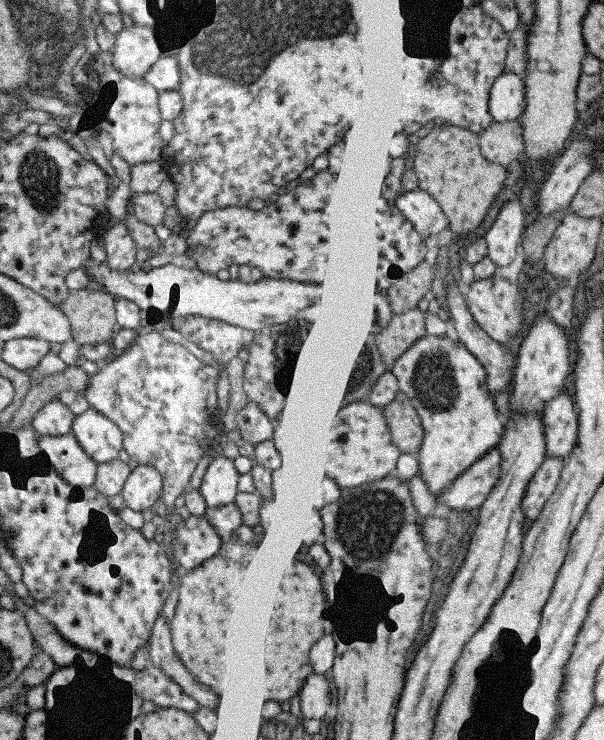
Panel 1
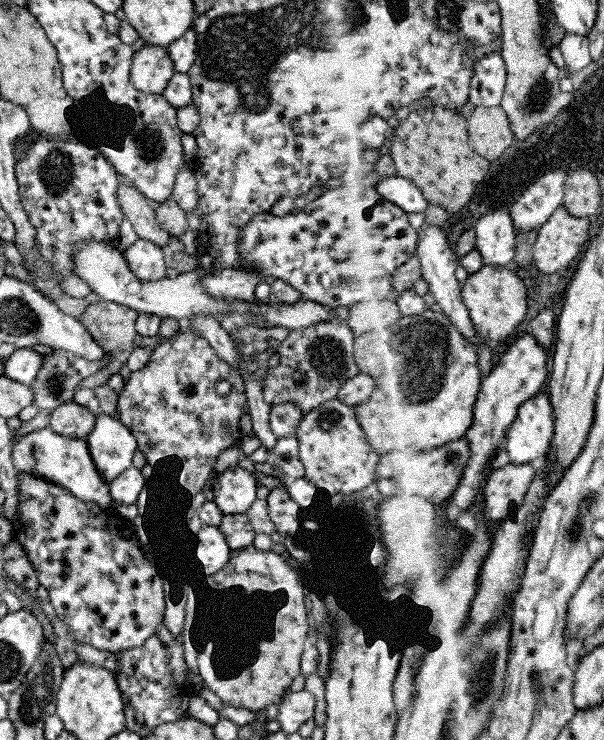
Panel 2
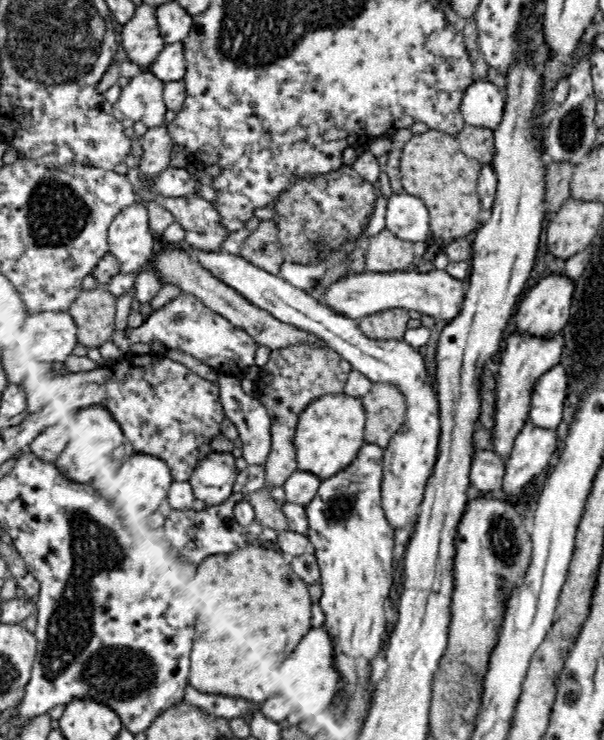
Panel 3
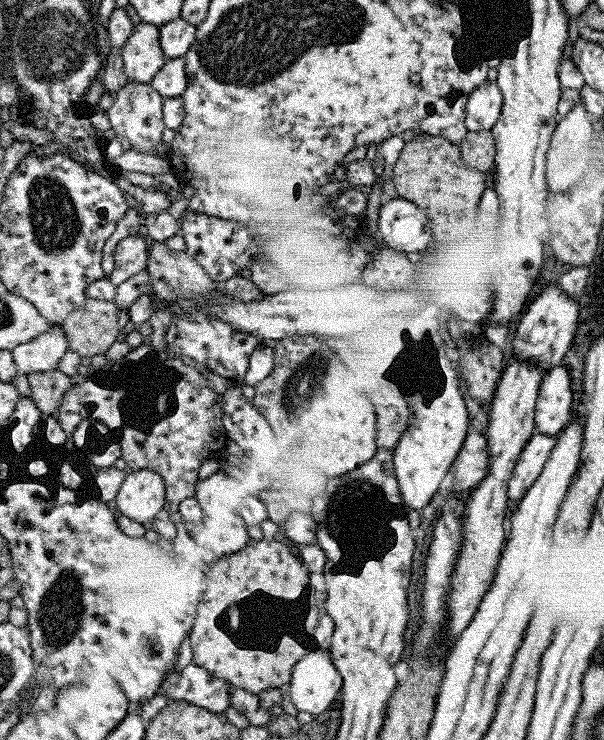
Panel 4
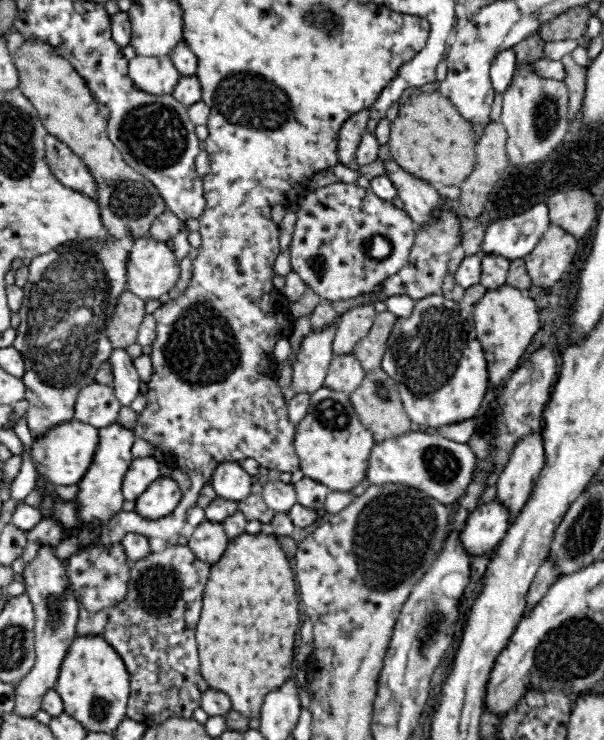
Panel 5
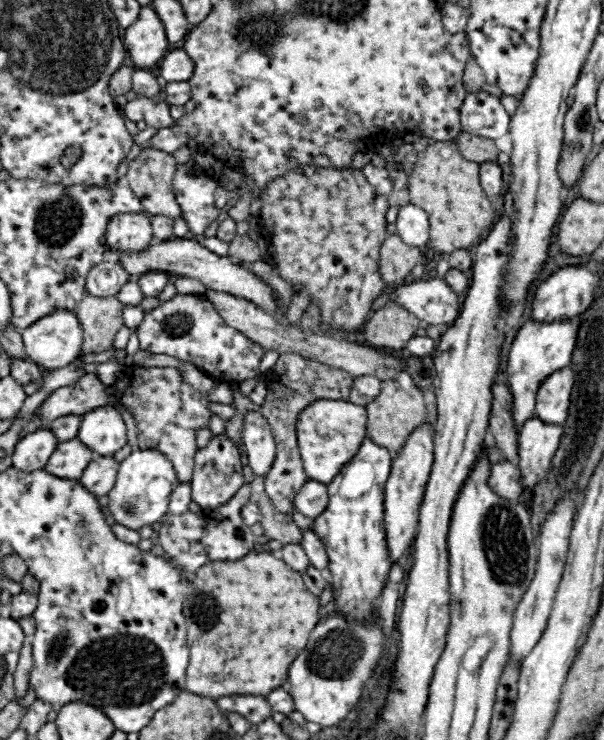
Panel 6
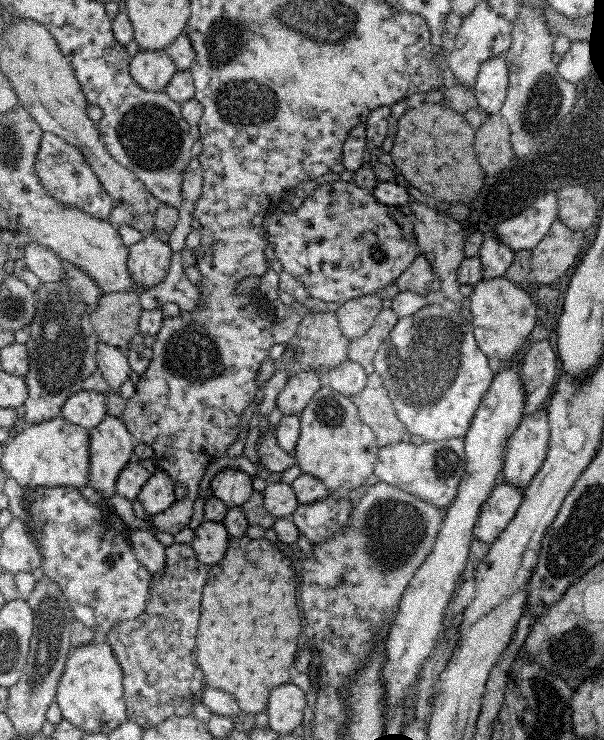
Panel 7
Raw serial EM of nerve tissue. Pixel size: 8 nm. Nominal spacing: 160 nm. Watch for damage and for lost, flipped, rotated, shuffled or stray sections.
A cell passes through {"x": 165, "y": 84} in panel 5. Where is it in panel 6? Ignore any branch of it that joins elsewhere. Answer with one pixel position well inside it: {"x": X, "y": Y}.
{"x": 146, "y": 41}

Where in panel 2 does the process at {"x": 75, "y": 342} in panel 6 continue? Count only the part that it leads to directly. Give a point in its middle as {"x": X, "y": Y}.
{"x": 24, "y": 366}

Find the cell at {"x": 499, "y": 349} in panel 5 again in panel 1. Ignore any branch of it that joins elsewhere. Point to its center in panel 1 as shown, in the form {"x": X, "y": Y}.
{"x": 493, "y": 305}

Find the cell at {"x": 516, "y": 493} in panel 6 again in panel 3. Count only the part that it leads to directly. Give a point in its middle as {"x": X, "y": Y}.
{"x": 487, "y": 471}

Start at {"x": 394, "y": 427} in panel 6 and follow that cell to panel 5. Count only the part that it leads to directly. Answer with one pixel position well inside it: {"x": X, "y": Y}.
{"x": 376, "y": 404}

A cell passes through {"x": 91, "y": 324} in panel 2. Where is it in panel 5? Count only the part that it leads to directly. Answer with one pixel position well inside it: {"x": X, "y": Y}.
{"x": 124, "y": 330}

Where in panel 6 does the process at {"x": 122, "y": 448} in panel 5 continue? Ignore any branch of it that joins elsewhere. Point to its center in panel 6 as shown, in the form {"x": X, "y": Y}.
{"x": 104, "y": 432}

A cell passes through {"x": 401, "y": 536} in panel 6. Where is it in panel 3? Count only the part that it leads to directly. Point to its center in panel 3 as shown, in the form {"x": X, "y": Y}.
{"x": 408, "y": 461}

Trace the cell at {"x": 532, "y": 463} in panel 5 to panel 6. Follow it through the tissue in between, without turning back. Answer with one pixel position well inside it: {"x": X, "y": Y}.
{"x": 552, "y": 402}

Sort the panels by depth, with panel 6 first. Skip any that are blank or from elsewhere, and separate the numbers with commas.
6, 3, 4, 1, 2, 7, 5

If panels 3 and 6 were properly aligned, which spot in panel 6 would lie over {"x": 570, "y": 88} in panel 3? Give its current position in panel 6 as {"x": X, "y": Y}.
{"x": 574, "y": 93}

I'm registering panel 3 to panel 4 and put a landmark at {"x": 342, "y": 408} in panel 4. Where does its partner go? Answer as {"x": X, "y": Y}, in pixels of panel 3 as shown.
{"x": 334, "y": 412}

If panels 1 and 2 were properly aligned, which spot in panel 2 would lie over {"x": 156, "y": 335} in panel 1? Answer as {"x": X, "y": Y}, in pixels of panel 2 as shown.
{"x": 176, "y": 346}

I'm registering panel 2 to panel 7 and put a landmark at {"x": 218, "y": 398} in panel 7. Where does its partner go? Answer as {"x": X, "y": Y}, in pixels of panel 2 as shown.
{"x": 219, "y": 405}

